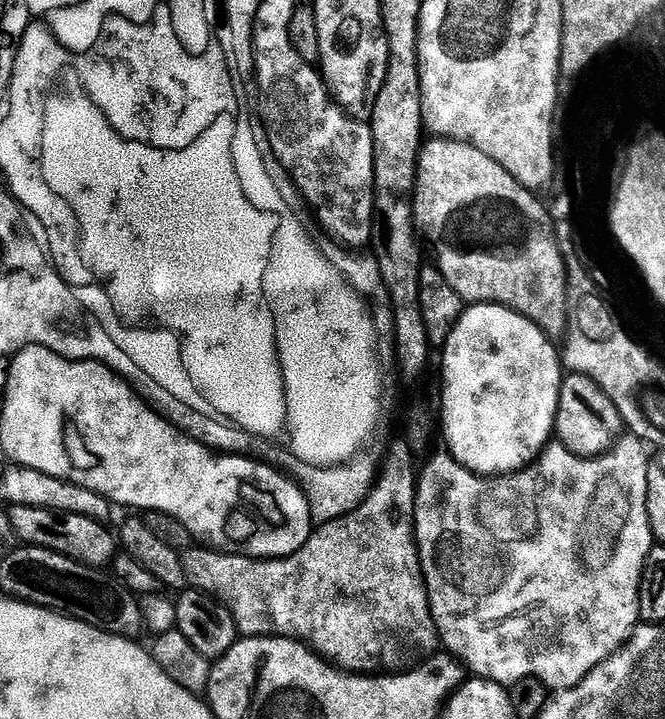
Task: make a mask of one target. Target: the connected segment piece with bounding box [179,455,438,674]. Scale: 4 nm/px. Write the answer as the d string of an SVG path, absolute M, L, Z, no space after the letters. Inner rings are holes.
M389 455L386 463L381 467L371 490L368 491L368 497L360 504L357 504L355 508L337 515L340 516L337 520L326 521L317 532L315 529L309 535L307 542L300 545L289 556L253 558L209 550L204 546L192 546L196 548L188 548L185 552L183 550L179 553L179 564L180 570L183 573L183 579L187 583L192 583L189 585L195 591L202 592L204 595L215 600L231 617L237 633L241 637L278 636L297 642L307 642L325 661L331 662L337 669L349 674L399 674L409 672L417 664L424 663L438 648L436 623L430 610L428 591L424 585L424 575L420 569L420 555L416 549L416 521L412 518L414 506L416 505L416 481L417 479L411 479L408 477L408 473L401 471L400 463L397 463L396 459Z

